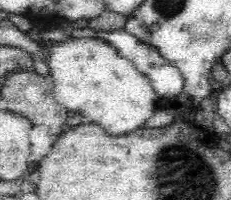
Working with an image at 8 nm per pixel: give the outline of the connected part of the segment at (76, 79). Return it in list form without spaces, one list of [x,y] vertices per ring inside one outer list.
[[[90,34],[85,38],[70,37],[56,42],[47,50],[47,58],[49,74],[53,77],[53,97],[65,106],[67,111],[78,112],[84,118],[84,124],[94,123],[101,126],[111,136],[125,136],[143,129],[157,112],[157,100],[160,97],[149,78],[100,36]]]

